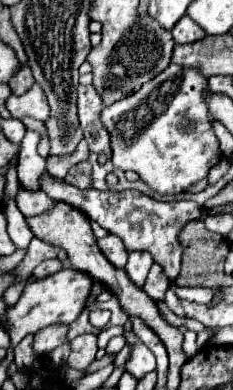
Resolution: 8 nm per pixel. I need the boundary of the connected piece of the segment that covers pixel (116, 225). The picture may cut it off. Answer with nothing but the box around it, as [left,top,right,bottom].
[42,174,200,278]

